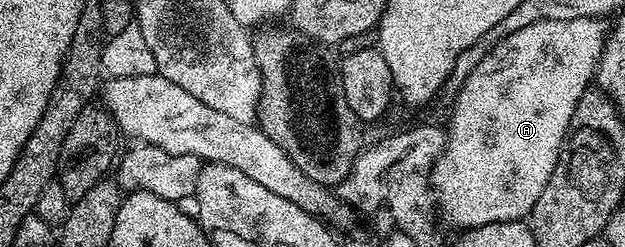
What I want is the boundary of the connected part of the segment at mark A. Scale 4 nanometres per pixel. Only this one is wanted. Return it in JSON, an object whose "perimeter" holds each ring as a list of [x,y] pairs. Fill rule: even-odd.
{"perimeter":[[[601,18],[538,21],[499,41],[477,65],[452,100],[446,148],[430,171],[430,185],[441,222],[457,229],[512,223],[529,216],[536,205],[570,130],[572,113],[595,78],[608,27]]]}

